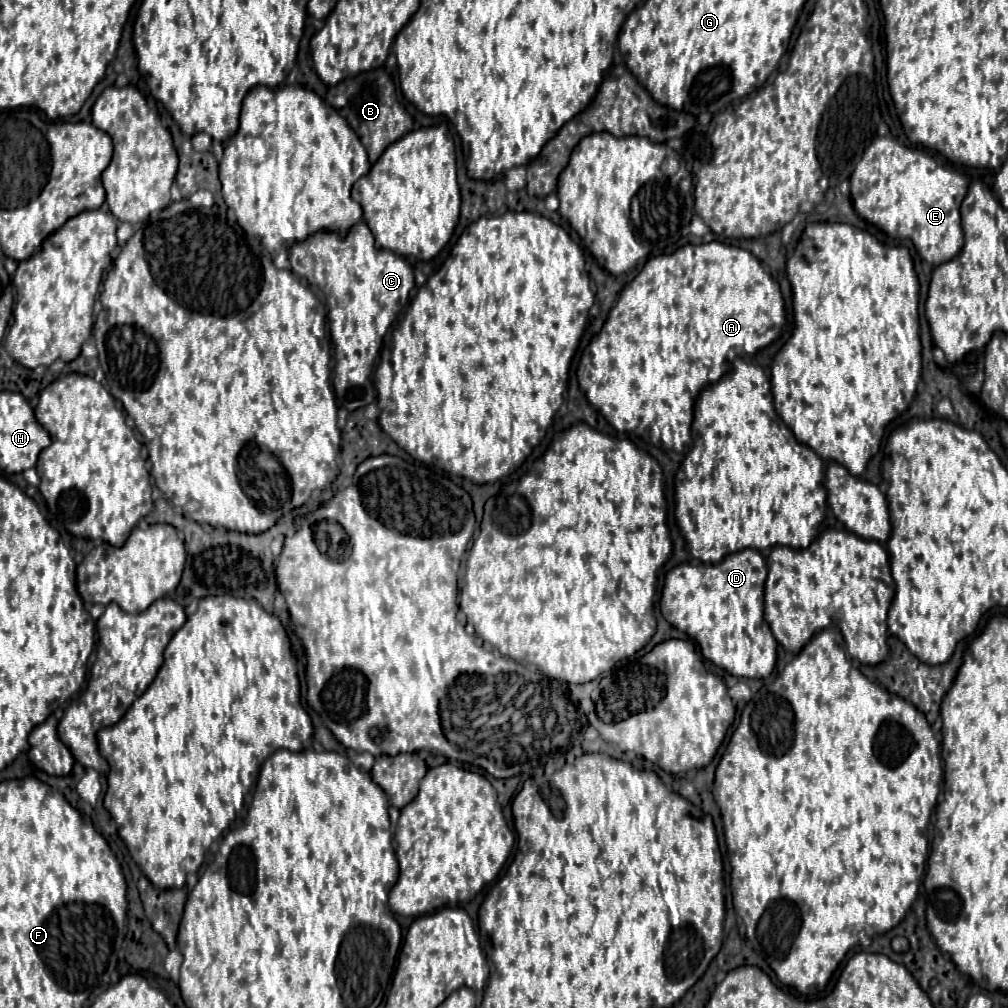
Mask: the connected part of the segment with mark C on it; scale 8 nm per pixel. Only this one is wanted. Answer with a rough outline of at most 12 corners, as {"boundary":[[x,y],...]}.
{"boundary":[[365,222],[289,250],[321,289],[337,406],[377,400],[381,342],[415,290]]}

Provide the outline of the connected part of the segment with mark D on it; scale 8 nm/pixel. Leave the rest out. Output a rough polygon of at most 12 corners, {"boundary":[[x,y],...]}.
{"boundary":[[741,550],[667,572],[661,614],[715,666],[767,678],[767,562]]}

